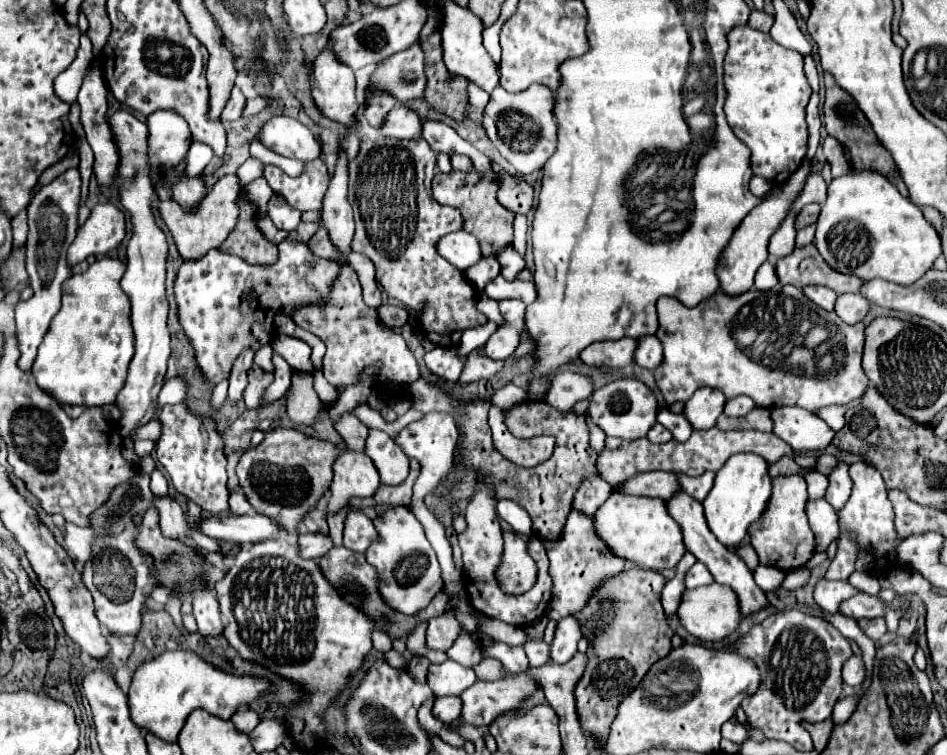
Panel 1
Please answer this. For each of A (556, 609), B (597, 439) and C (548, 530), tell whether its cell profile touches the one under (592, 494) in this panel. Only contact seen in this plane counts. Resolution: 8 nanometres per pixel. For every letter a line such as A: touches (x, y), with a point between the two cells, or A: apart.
A: touches (581, 513)
B: apart
C: touches (579, 486)

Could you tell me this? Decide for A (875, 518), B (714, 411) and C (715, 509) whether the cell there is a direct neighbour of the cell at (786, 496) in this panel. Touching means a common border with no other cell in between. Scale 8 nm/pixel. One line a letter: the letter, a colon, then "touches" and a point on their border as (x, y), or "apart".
A: apart
B: apart
C: touches (765, 508)

